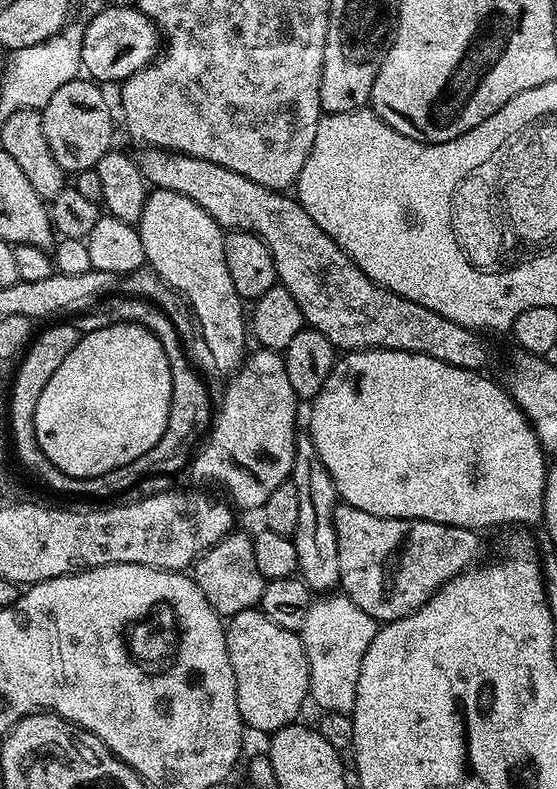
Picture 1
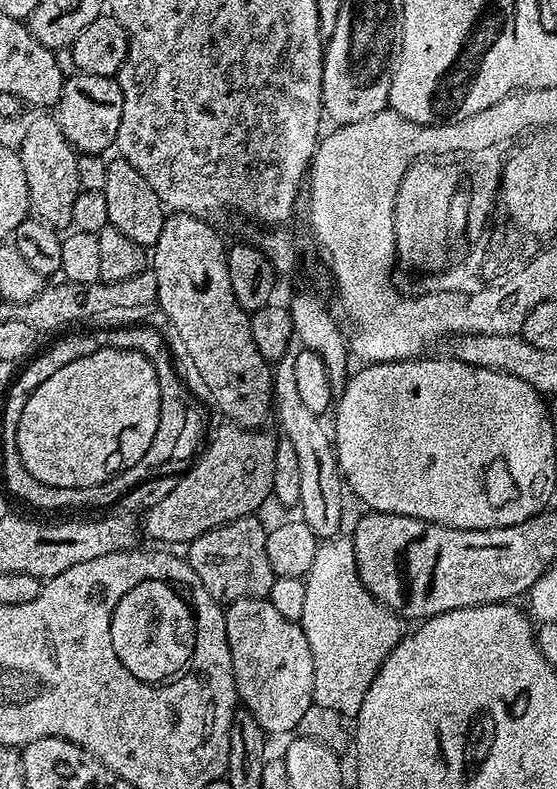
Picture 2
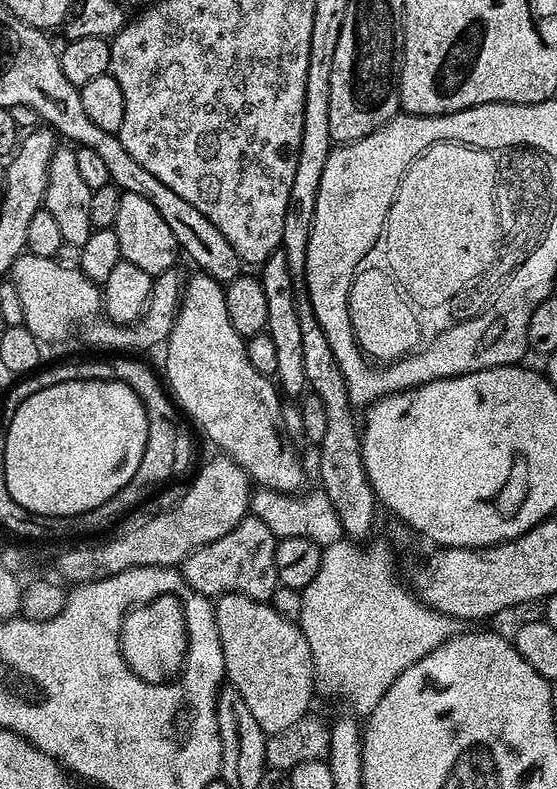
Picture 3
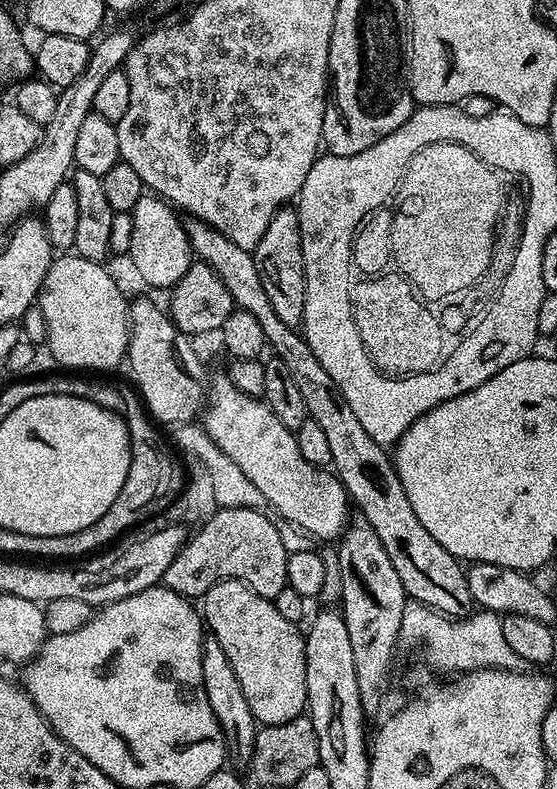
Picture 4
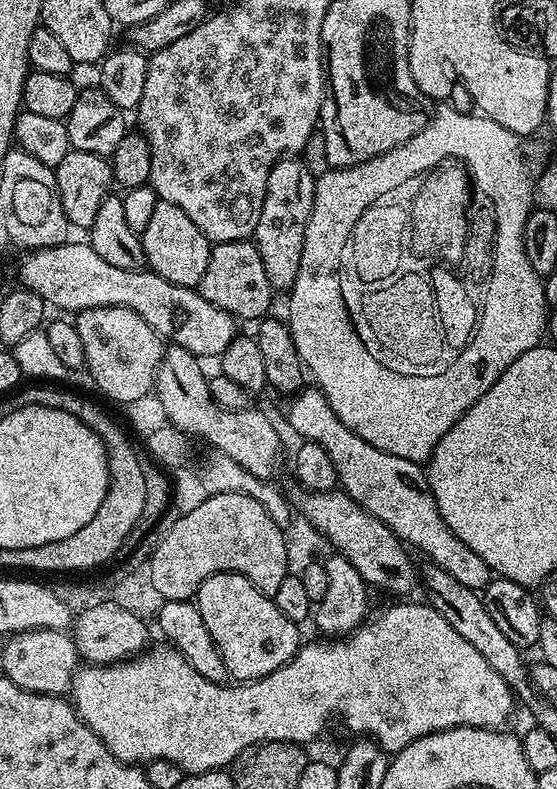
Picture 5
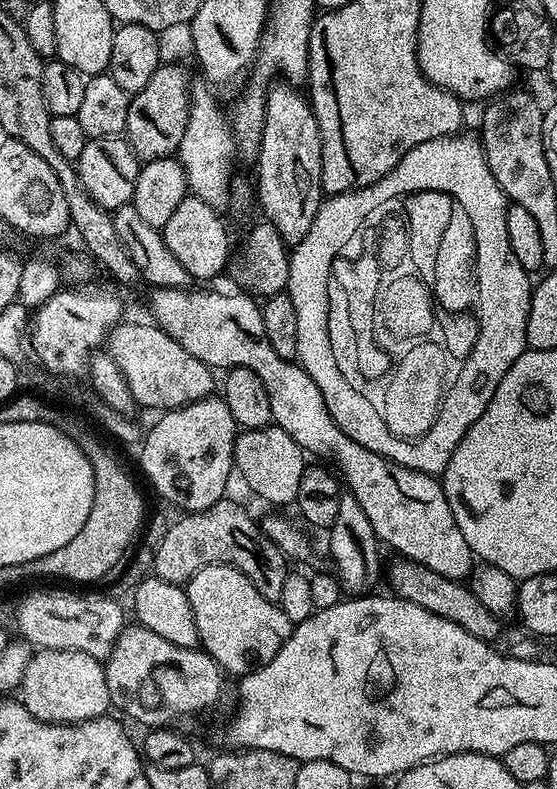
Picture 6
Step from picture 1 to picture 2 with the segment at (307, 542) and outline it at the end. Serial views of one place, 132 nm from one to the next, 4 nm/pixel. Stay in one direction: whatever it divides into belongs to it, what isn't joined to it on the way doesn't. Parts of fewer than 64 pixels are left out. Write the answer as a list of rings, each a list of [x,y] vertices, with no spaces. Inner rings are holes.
[[[294,355],[283,356],[275,361],[272,374],[272,407],[274,409],[274,420],[280,423],[282,436],[290,440],[294,446],[295,453],[298,454],[299,461],[299,493],[301,500],[298,505],[299,515],[302,517],[306,526],[316,535],[317,541],[330,541],[332,537],[341,535],[342,528],[340,523],[344,520],[344,492],[346,496],[346,485],[343,476],[340,475],[340,467],[336,461],[336,446],[333,437],[324,429],[324,420],[314,415],[306,407],[303,399],[300,397],[300,391],[297,389],[296,376],[294,374]]]

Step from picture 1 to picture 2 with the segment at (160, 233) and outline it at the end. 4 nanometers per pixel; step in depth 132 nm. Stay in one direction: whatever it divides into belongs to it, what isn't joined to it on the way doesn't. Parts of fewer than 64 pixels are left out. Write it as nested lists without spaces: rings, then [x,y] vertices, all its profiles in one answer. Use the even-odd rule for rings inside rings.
[[[184,212],[169,215],[162,226],[162,234],[150,252],[150,271],[156,275],[156,302],[159,311],[166,314],[170,328],[176,331],[192,368],[204,383],[210,399],[225,416],[225,421],[245,430],[260,430],[273,415],[272,374],[269,361],[258,354],[254,334],[250,334],[250,316],[238,306],[234,290],[230,290],[230,270],[226,243],[215,232],[213,225]]]

